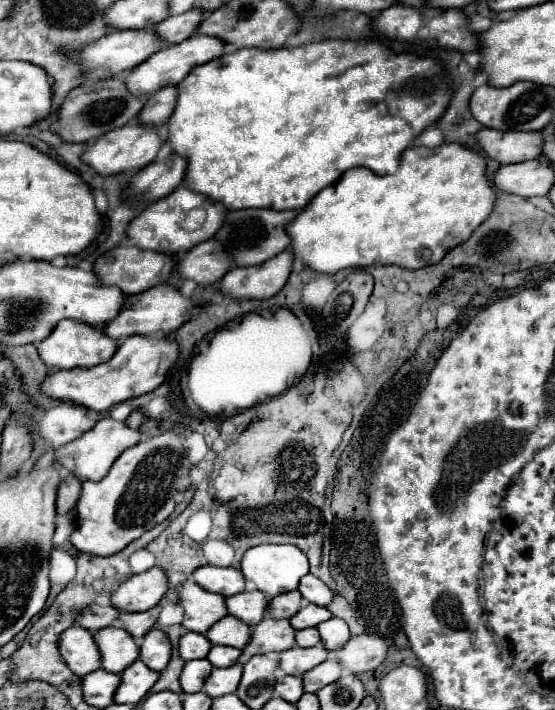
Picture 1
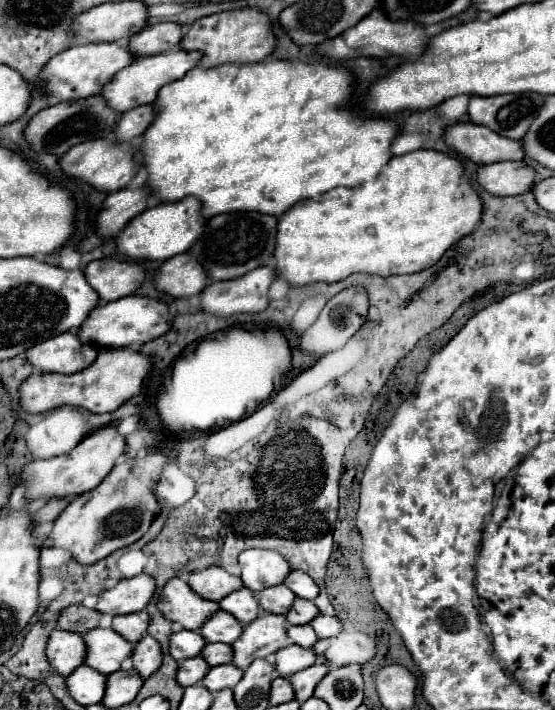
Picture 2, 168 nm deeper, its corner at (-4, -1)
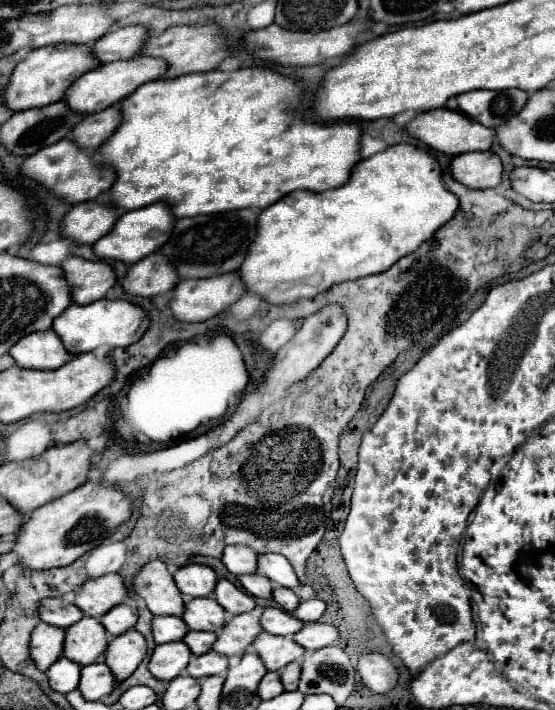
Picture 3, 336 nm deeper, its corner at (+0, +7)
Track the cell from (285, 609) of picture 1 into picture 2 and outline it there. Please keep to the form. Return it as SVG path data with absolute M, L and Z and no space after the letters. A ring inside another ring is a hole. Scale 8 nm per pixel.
M274 585L270 589L262 589L260 593L256 593L256 597L264 611L286 615L288 609L292 607L292 601L296 595L286 585Z

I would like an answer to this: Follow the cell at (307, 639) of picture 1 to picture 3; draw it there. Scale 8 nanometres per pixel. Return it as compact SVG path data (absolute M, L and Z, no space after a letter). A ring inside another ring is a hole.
M266 607L266 613L262 615L262 627L266 633L272 635L294 635L304 627L304 623L284 609Z

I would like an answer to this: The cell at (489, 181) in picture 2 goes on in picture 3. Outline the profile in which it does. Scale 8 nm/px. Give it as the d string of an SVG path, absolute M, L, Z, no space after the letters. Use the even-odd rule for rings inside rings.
M492 151L466 153L452 159L452 175L456 181L474 189L492 189L502 183L504 165Z

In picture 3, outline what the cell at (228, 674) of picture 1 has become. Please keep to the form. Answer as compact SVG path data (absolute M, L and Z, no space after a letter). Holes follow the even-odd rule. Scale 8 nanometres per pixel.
M210 651L200 657L192 655L190 665L186 667L184 673L188 673L194 679L202 679L202 677L210 677L210 675L226 675L226 671L228 671L228 659Z

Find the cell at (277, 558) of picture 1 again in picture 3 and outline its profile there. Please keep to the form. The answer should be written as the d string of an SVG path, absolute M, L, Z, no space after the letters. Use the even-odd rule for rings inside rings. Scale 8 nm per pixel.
M228 545L224 549L222 563L232 575L248 575L258 571L258 551L246 545Z

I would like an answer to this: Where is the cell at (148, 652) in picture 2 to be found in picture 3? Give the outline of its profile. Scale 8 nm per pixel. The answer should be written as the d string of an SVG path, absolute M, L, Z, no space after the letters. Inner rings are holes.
M130 629L128 633L110 641L104 663L112 669L114 677L120 677L118 681L124 681L138 669L144 657L146 657L146 639L136 629Z

